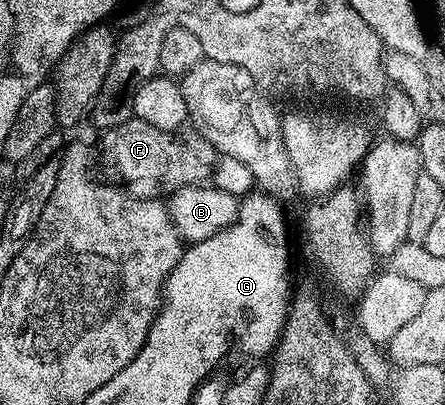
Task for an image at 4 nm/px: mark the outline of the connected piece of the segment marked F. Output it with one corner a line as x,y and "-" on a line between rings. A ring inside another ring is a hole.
133,118
122,122
122,126
107,129
101,136
104,137
100,140
99,175
109,185
119,186
131,196
139,196
141,200
168,198
173,192
182,190
186,186
204,184
211,181
212,172
216,169
218,153
214,150
214,146
210,146
210,142
206,142
206,138
202,138
194,130
167,132

